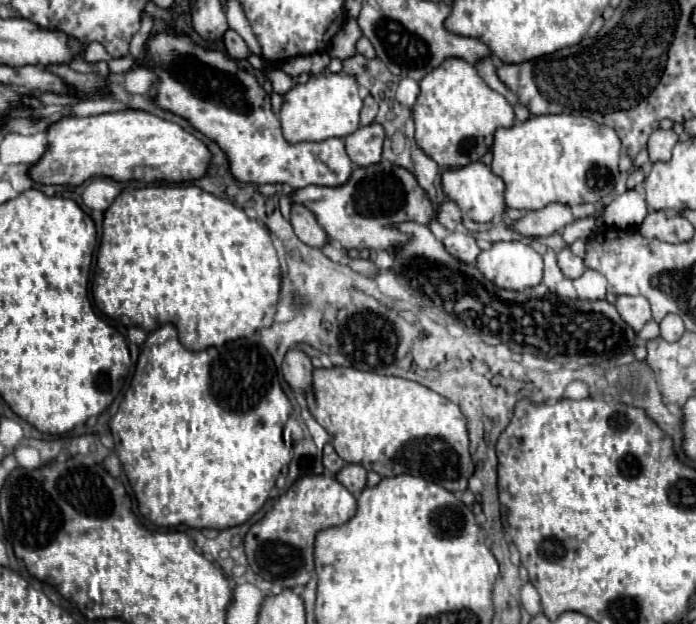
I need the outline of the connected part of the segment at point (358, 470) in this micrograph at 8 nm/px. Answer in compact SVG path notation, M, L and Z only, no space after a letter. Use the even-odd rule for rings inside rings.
M345 465L337 475L335 479L345 485L355 497L365 489L365 483L367 483L367 471L363 465Z

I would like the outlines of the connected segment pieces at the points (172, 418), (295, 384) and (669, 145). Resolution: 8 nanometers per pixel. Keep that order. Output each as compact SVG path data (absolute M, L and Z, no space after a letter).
M167 323L151 332L145 341L137 361L137 369L133 375L133 381L127 390L123 403L119 405L117 415L114 415L109 423L109 430L114 439L115 452L121 459L123 471L129 479L129 485L137 497L139 511L153 521L159 527L175 527L175 525L189 525L195 529L227 529L245 523L251 515L255 515L263 503L269 497L269 491L275 487L275 479L279 477L284 465L292 459L292 438L289 435L282 435L283 427L289 419L292 406L287 395L283 393L277 371L273 365L271 355L267 349L263 349L259 343L251 343L249 339L237 339L227 347L221 347L219 351L189 351L185 349L177 339L177 329Z
M289 349L283 361L283 377L293 391L305 393L311 389L311 357L301 349Z
M655 129L649 137L649 159L651 161L669 161L671 159L671 151L675 147L675 143L679 141L679 137L675 135L673 129L663 131L663 129Z

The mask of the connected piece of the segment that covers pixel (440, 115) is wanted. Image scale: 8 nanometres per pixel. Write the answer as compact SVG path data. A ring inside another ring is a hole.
M445 59L439 67L423 77L421 93L413 105L413 121L415 121L415 143L441 167L463 167L467 163L479 161L493 145L493 133L499 127L511 127L515 123L513 107L507 103L503 95L489 89L489 85L479 77L477 69L463 59Z

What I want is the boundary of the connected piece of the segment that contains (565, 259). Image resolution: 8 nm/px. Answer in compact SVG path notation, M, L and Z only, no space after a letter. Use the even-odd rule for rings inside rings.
M565 247L565 249L557 255L557 261L559 261L559 267L561 267L563 275L569 277L569 279L577 279L577 277L581 277L583 271L585 271L583 259L577 257L577 255L573 255L569 247Z

